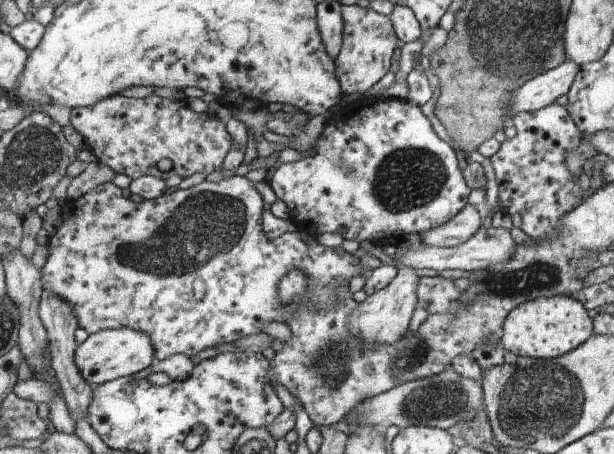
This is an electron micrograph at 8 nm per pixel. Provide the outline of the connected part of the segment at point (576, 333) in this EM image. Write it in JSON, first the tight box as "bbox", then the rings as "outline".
{"bbox":[501,295,594,361],"outline":[[[556,295],[525,302],[516,310],[513,310],[504,323],[501,340],[505,350],[515,355],[547,361],[560,358],[576,350],[579,346],[585,345],[585,342],[588,342],[594,334],[594,320],[589,318],[585,306],[568,295]]]}

